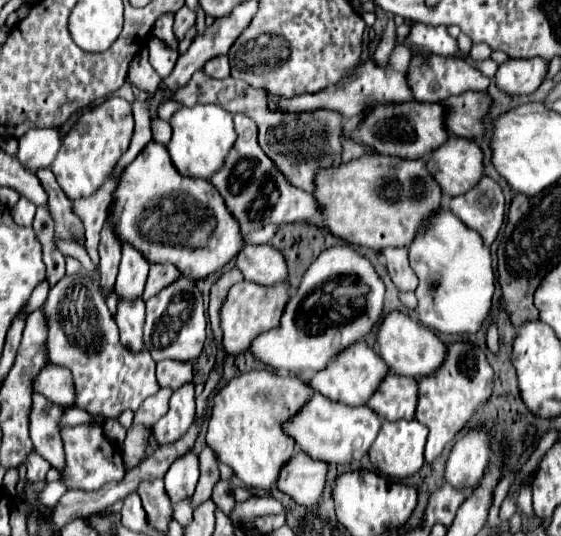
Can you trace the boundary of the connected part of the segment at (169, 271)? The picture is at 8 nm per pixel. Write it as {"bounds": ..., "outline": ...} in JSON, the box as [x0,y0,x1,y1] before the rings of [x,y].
{"bounds":[143,264,181,300],"outline":[[[151,264],[147,286],[143,292],[143,300],[149,300],[153,294],[157,294],[161,288],[169,286],[181,276],[181,272],[173,264]]]}

